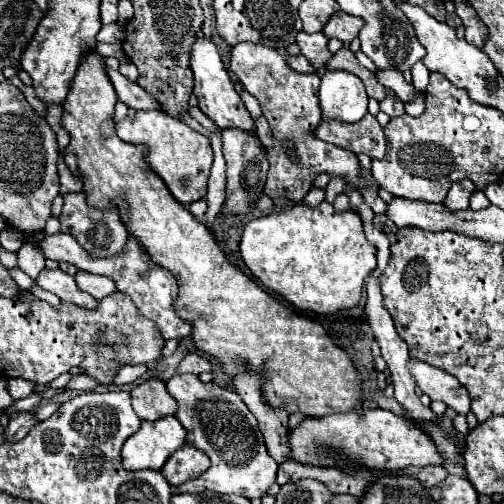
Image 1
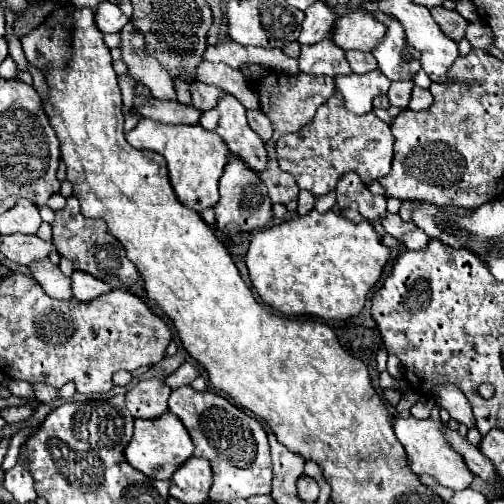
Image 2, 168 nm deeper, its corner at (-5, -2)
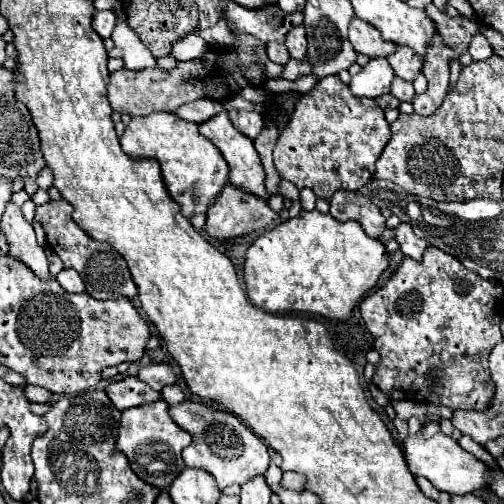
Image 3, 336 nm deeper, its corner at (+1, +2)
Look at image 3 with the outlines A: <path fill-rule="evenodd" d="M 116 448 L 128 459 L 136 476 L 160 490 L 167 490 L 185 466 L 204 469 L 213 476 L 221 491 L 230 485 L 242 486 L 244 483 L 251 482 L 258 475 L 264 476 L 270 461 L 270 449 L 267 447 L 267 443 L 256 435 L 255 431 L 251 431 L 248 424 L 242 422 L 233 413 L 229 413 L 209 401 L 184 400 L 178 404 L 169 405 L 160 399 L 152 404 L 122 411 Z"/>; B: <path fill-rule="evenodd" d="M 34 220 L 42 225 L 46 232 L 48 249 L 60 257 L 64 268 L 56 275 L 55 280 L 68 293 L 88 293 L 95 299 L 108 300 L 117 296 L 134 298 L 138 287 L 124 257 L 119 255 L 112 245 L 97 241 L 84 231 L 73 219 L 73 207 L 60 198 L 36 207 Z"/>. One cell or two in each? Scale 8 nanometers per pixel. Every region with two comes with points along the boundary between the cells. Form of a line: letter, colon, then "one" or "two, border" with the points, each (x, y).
A: two, border (169, 405), (169, 416), (191, 438), (181, 451), (185, 465)
B: two, border (64, 268), (70, 267), (77, 272), (86, 286), (85, 291)

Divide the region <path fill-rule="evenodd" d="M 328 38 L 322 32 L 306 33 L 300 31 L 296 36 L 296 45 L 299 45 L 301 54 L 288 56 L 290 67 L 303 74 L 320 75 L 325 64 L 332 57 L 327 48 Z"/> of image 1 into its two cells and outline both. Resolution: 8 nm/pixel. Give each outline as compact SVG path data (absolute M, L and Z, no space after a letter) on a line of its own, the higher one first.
M300 31L296 36L296 45L299 45L301 55L316 69L325 69L325 64L332 57L332 52L327 48L328 38L322 32L306 33Z
M299 54L296 56L288 56L288 63L290 63L290 67L297 72L301 72L303 74L321 74L320 69L313 67L304 55Z

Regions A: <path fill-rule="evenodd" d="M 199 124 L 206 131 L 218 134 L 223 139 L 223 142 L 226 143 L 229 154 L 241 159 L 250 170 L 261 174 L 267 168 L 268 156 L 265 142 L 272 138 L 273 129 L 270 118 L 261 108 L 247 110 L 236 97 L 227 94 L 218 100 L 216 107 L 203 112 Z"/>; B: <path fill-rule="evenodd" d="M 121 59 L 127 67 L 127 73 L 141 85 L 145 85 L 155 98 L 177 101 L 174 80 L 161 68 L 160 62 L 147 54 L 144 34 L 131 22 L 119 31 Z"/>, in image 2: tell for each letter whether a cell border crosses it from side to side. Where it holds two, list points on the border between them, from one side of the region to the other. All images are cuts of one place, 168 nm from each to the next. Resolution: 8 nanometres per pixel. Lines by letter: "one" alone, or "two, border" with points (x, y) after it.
A: two, border (246, 109), (247, 124), (264, 142)
B: one

